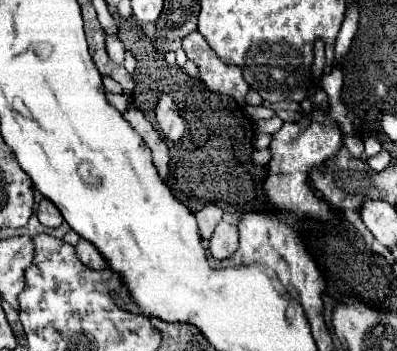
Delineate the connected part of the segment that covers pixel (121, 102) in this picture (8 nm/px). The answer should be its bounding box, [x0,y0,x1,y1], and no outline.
[106,92,130,113]

